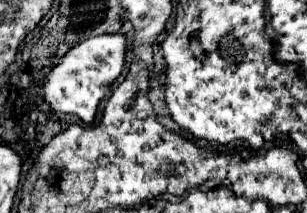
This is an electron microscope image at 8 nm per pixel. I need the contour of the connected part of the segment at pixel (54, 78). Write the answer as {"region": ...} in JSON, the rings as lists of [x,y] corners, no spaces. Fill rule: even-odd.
{"region":[[[104,33],[96,35],[92,39],[86,39],[84,43],[72,47],[56,65],[42,85],[44,101],[50,103],[54,111],[72,113],[78,115],[84,123],[92,123],[100,101],[110,91],[110,85],[118,79],[118,75],[124,69],[124,57],[126,57],[126,37],[122,33]]]}

